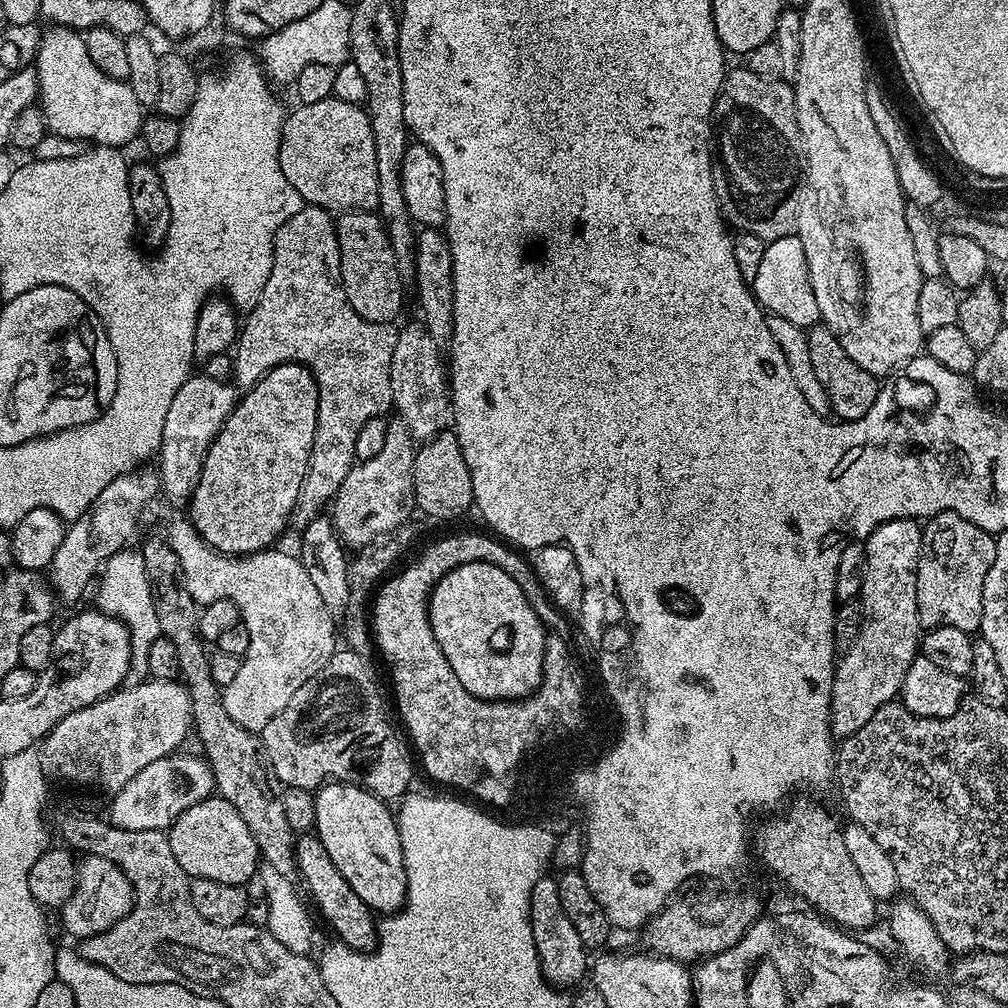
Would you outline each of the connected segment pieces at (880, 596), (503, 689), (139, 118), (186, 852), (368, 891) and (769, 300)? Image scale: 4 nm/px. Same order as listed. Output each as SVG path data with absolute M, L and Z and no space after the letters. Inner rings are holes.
M919 519L891 520L878 526L863 541L866 570L858 600L864 621L858 638L839 657L832 687L832 734L843 738L862 730L882 706L897 699L922 639L916 601L916 563L924 529Z
M470 562L450 570L450 574L443 576L434 586L432 597L428 600L428 617L430 618L430 626L434 630L434 638L442 650L442 654L446 654L446 661L449 662L451 669L457 674L462 686L466 686L466 690L480 700L501 702L522 700L531 696L544 679L544 638L546 635L544 623L540 621L538 614L534 614L534 606L530 606L526 594L522 594L520 581L510 578L510 574L506 574L506 570L498 570L498 566L490 566L486 562Z
M59 26L49 27L49 32L45 31L40 38L40 44L36 48L36 59L34 67L36 69L36 81L40 87L38 93L38 107L41 115L44 116L45 129L51 135L61 136L87 142L92 146L102 148L123 149L124 144L128 144L133 139L139 137L140 127L146 115L145 105L138 102L138 97L134 95L134 90L123 80L115 80L90 60L90 54L86 50L86 42L83 35L75 28L62 28Z
M213 794L207 800L190 806L190 810L182 810L171 828L167 829L166 835L170 850L174 850L174 859L178 861L178 866L182 866L182 870L186 870L189 878L214 878L214 882L230 882L244 886L249 883L247 880L251 876L253 879L257 875L262 864L254 834L250 834L250 826L242 822L242 814L238 814L238 810L234 810L234 806L230 806L230 802L226 802L219 794Z
M329 782L315 793L314 834L326 846L330 862L342 870L342 878L354 886L354 894L376 914L399 911L407 898L407 872L397 817L373 792L353 784Z
M795 234L765 243L758 275L750 287L756 301L768 316L786 318L786 322L794 322L794 326L805 330L815 328L821 321L814 286L810 286L806 250L802 250L802 242Z

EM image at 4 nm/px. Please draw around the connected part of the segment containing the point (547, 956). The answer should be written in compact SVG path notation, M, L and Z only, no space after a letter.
M543 878L537 882L530 898L530 926L534 934L534 946L538 950L538 958L542 966L542 974L547 978L548 983L555 984L561 990L568 990L579 985L580 979L585 979L590 968L590 952L585 948L582 938L578 938L578 930L574 930L574 925L570 923L570 918L566 918L566 910L562 910L562 898L558 898L558 886L555 879Z

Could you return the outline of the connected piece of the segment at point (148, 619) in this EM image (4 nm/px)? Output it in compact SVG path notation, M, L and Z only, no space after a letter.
M131 548L120 549L109 558L100 574L97 585L97 609L108 616L118 617L131 634L131 670L125 683L132 687L143 683L148 676L150 648L162 634L158 626L158 616L154 611L153 592L150 590L149 578L145 572L145 562L139 551Z

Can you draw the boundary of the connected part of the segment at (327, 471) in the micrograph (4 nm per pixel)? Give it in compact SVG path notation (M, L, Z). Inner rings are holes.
M305 206L298 210L298 214L286 218L286 222L278 229L274 238L274 262L270 270L270 278L266 278L266 286L262 286L262 294L258 298L256 305L252 307L252 311L243 317L242 327L239 329L236 338L234 345L234 384L240 390L253 388L267 372L273 372L279 364L302 364L305 368L311 370L313 378L316 379L316 385L318 386L318 422L316 423L310 462L308 463L308 473L304 479L304 488L300 491L298 505L299 515L304 515L304 518L319 513L323 509L320 507L323 504L325 507L331 501L337 490L342 486L346 474L350 474L353 464L357 463L356 455L354 454L354 442L358 442L358 433L362 430L362 426L366 426L366 422L370 422L370 418L384 416L387 413L387 408L389 411L393 407L392 391L390 390L390 358L394 354L397 331L398 328L395 323L375 324L369 320L363 320L350 306L350 302L346 298L342 274L340 273L340 251L336 241L336 225L333 213L326 208Z

